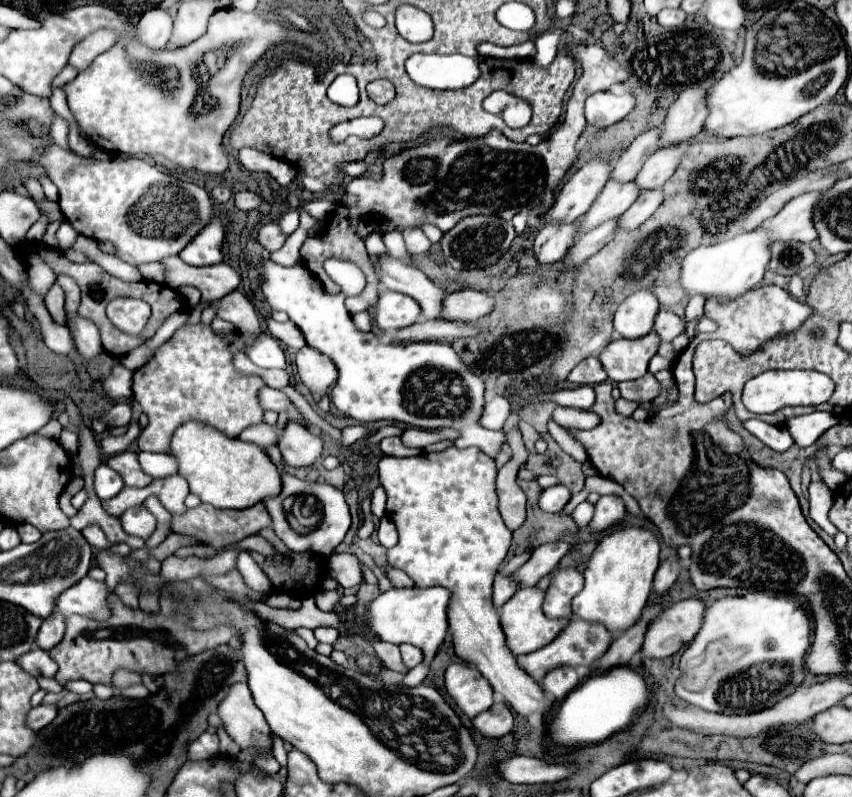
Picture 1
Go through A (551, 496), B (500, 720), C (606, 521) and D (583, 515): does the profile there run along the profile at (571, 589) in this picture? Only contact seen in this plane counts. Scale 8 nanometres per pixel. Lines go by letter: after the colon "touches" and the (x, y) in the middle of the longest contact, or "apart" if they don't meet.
A: apart
B: apart
C: apart
D: apart

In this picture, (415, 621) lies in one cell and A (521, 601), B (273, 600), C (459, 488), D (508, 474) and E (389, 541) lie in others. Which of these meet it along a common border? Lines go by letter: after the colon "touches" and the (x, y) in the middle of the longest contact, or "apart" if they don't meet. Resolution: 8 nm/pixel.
A: apart
B: apart
C: touches (446, 605)
D: apart
E: apart

